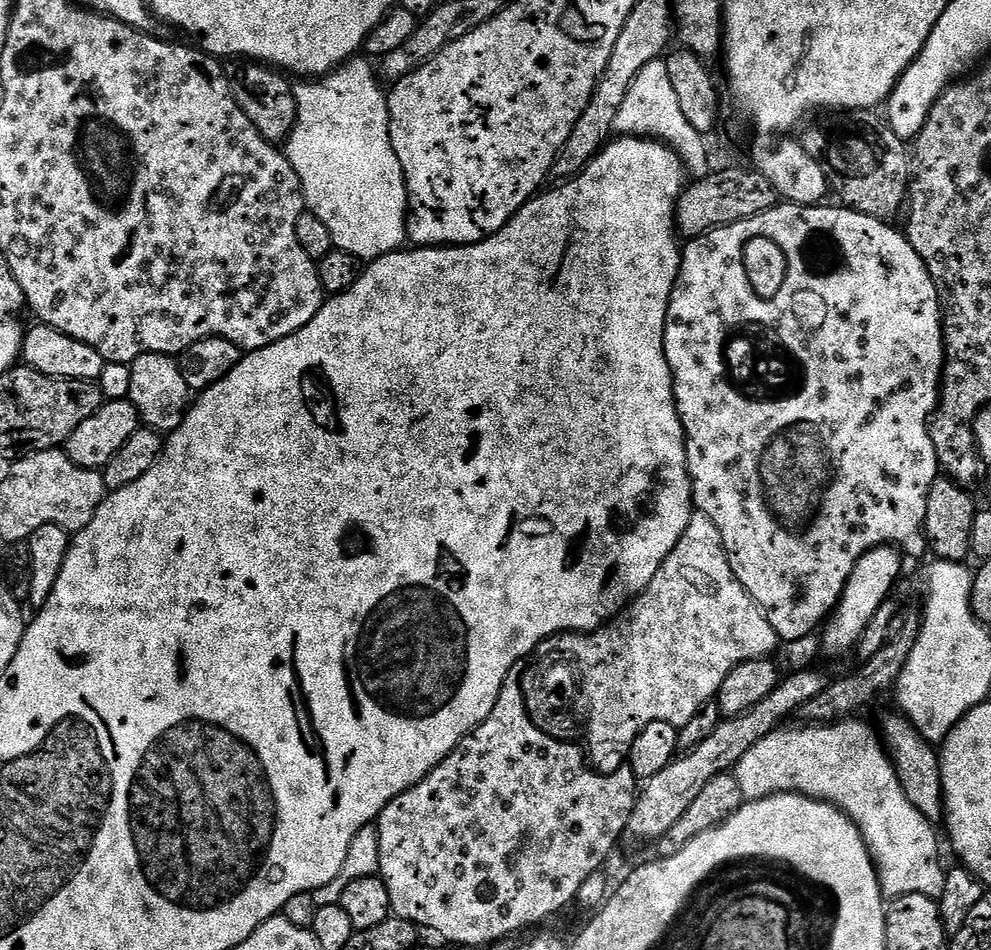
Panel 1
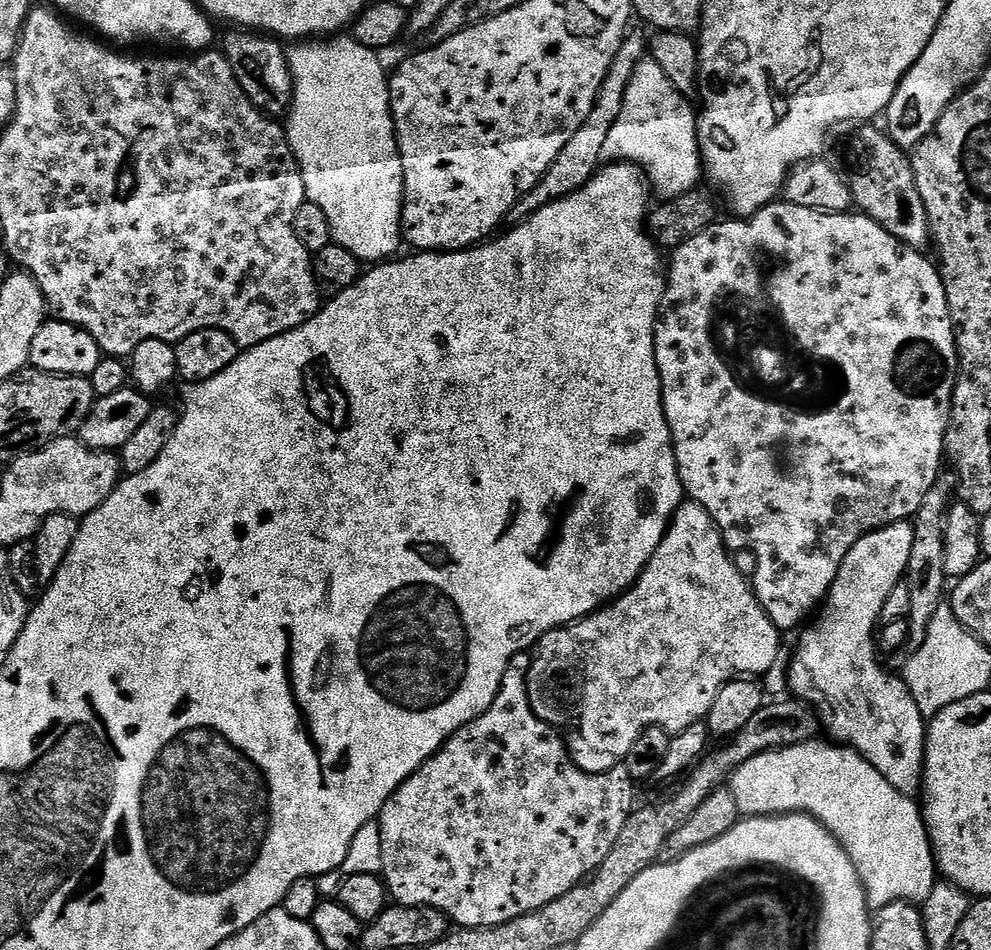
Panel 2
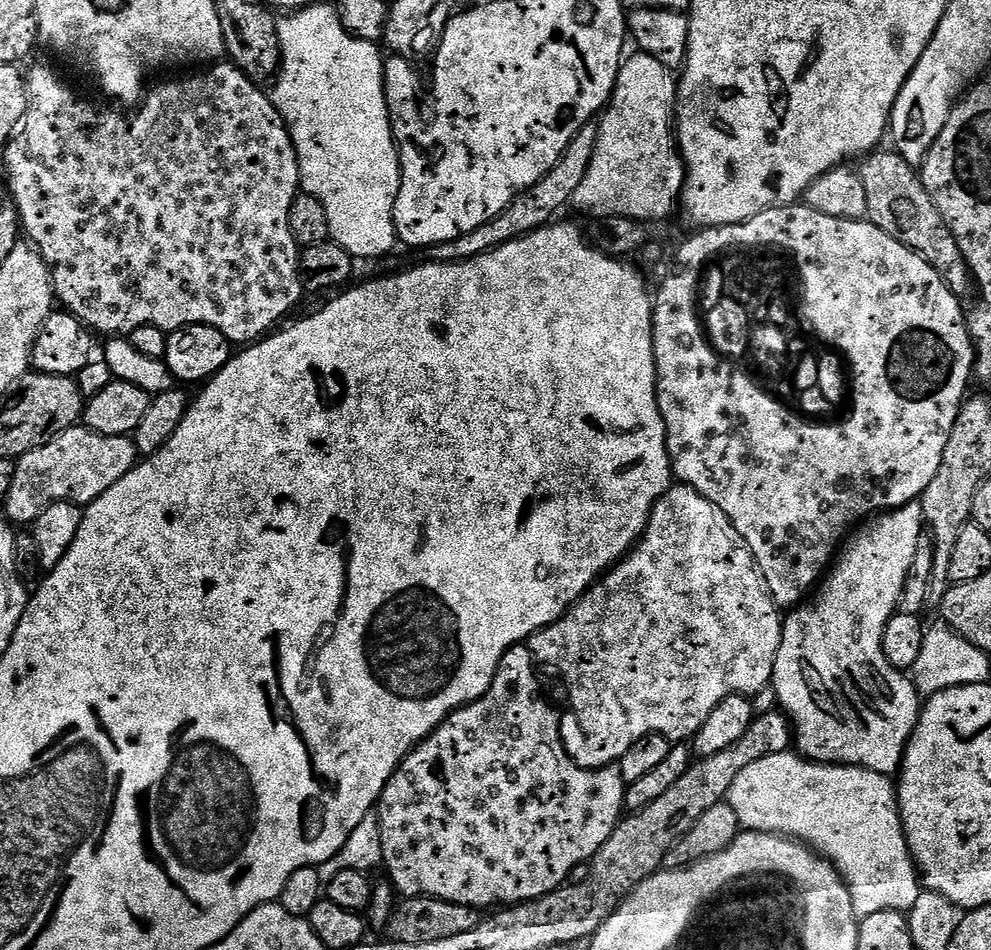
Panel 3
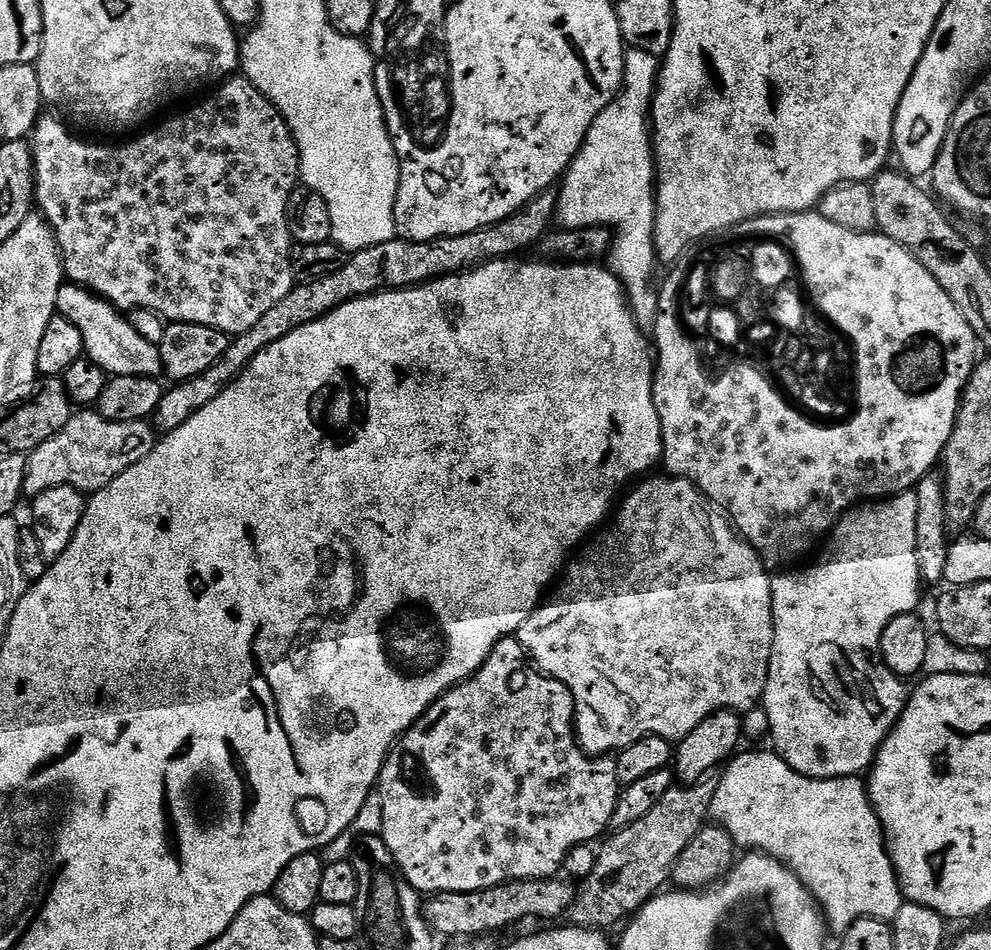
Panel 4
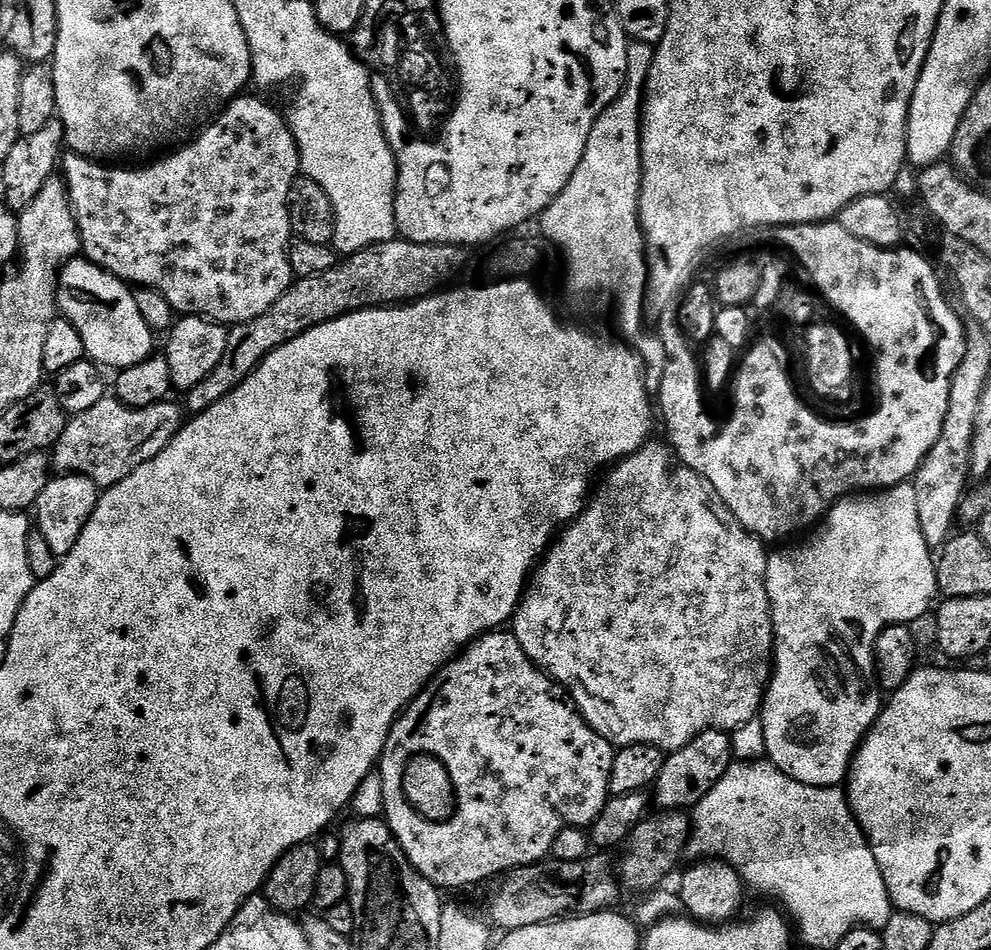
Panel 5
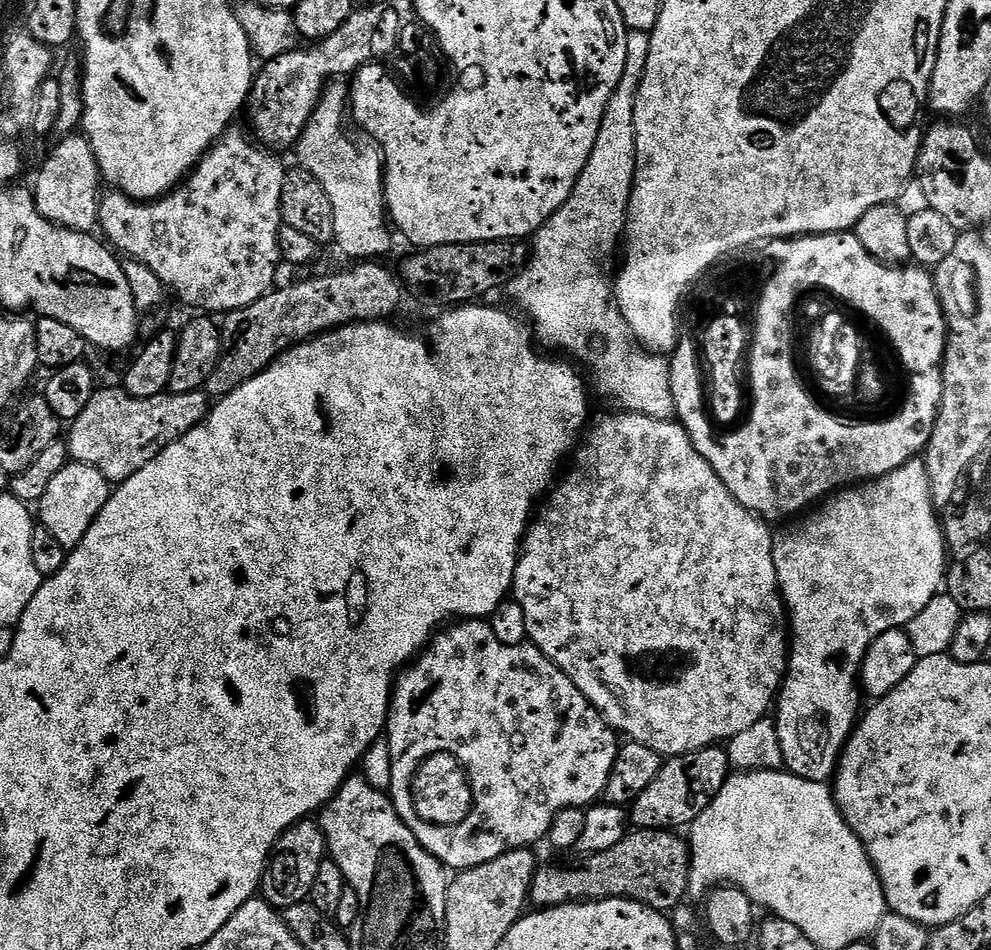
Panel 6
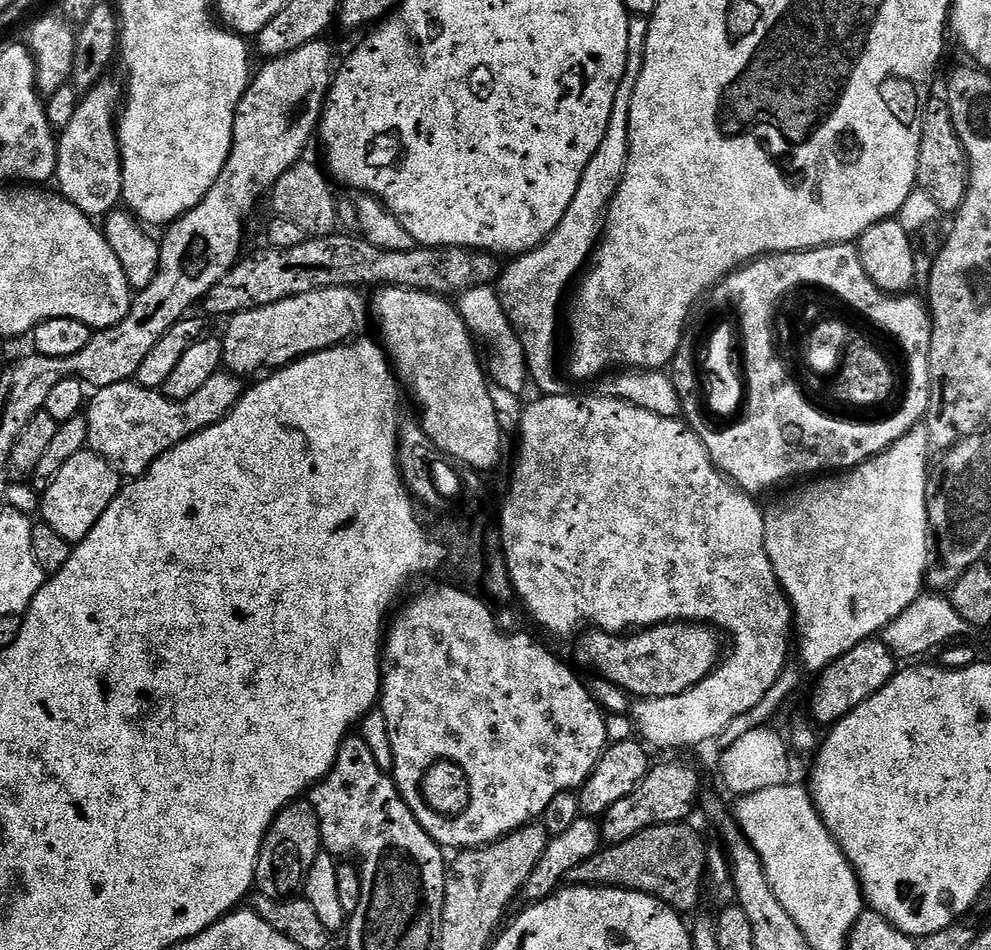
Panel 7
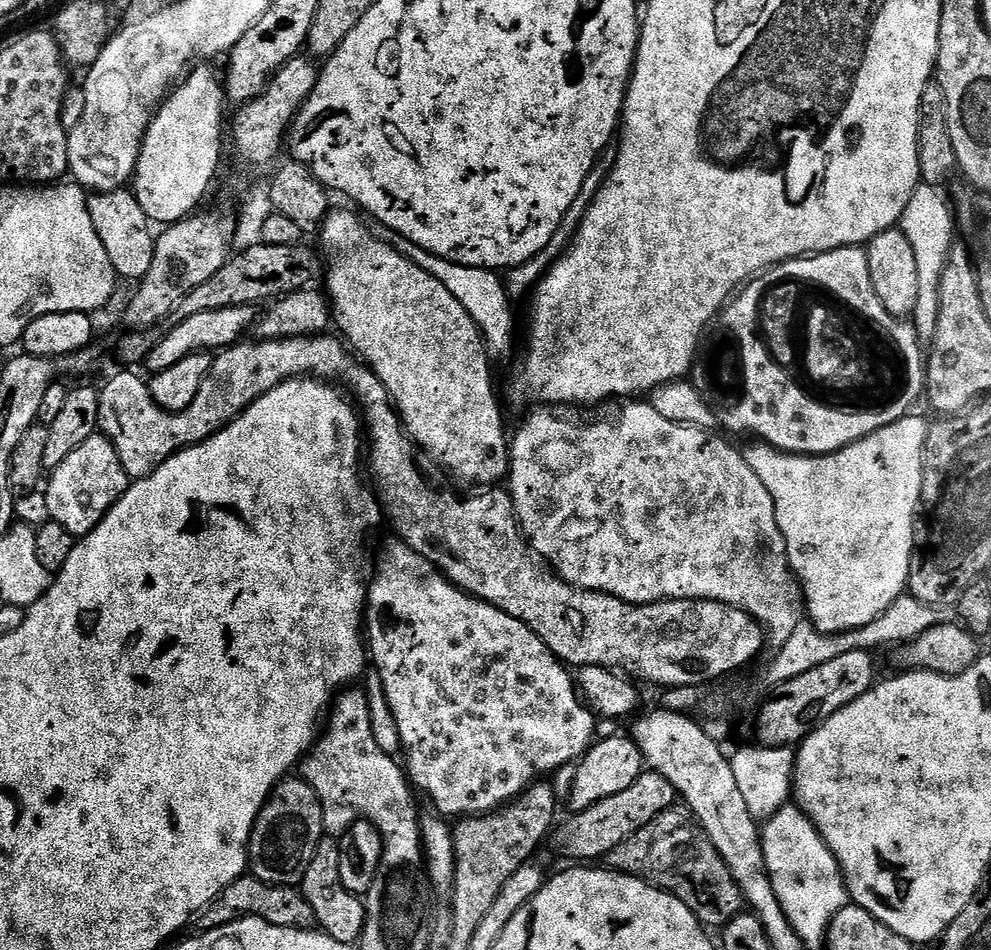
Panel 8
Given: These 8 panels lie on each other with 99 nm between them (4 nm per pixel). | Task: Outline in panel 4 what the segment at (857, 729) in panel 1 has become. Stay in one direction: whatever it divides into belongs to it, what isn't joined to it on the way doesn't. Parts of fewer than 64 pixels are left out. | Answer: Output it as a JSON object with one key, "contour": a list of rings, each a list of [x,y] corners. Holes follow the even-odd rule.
{"contour":[[[741,751],[728,761],[726,767],[723,769],[723,772],[725,771],[724,777],[721,778],[720,785],[718,783],[715,785],[712,793],[712,805],[710,807],[711,819],[719,827],[728,831],[732,843],[737,849],[748,848],[744,850],[751,850],[756,854],[770,856],[772,859],[779,860],[780,863],[786,865],[807,886],[808,891],[812,893],[812,896],[822,909],[822,916],[826,921],[827,927],[831,931],[833,928],[836,934],[842,934],[856,920],[874,918],[875,920],[887,920],[890,922],[898,914],[902,903],[902,893],[900,891],[900,883],[896,880],[896,871],[892,865],[892,860],[888,857],[888,845],[884,842],[884,831],[880,829],[880,820],[876,817],[875,810],[872,809],[872,801],[868,799],[868,789],[865,781],[855,776],[843,776],[837,780],[815,780],[814,778],[806,778],[802,774],[794,771],[782,757],[776,755],[775,751],[767,751]]]}

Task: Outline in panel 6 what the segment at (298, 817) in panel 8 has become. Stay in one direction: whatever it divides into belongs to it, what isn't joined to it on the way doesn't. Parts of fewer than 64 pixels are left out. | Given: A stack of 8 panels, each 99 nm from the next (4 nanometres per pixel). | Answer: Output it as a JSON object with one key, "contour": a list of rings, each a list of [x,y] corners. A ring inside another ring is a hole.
{"contour":[[[315,819],[300,820],[280,835],[272,848],[272,853],[268,855],[264,877],[260,880],[259,895],[277,910],[305,903],[311,897],[318,866],[322,866],[324,859],[326,859],[324,831],[320,829]]]}

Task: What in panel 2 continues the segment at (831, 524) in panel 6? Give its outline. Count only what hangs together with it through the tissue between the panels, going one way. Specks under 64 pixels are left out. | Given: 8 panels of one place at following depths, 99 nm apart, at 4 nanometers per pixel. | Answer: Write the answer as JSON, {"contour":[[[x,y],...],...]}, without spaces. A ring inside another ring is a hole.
{"contour":[[[907,520],[874,530],[854,542],[850,554],[846,554],[838,570],[838,578],[834,578],[832,589],[828,591],[828,599],[815,617],[816,624],[809,623],[799,633],[801,636],[796,644],[796,653],[791,653],[788,665],[788,690],[795,699],[804,701],[814,709],[823,731],[825,728],[835,743],[862,754],[862,758],[866,758],[866,762],[870,762],[870,766],[874,766],[874,770],[878,770],[882,778],[894,786],[894,790],[909,798],[916,798],[921,795],[924,783],[926,717],[918,710],[916,697],[903,679],[876,661],[878,644],[874,639],[882,606],[886,606],[890,590],[905,579],[910,562],[910,546],[914,546],[914,530]]]}

